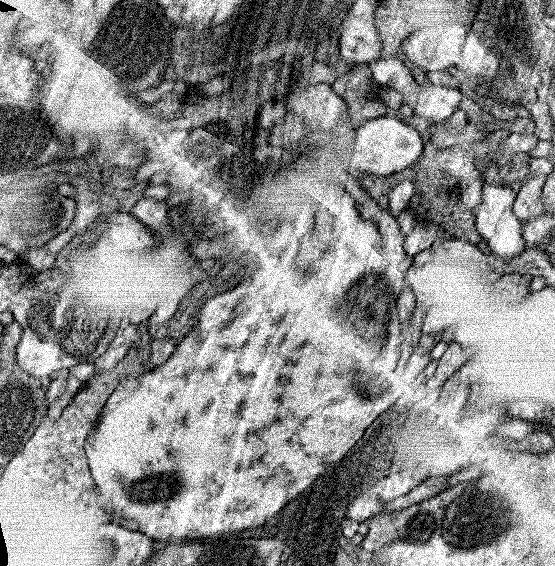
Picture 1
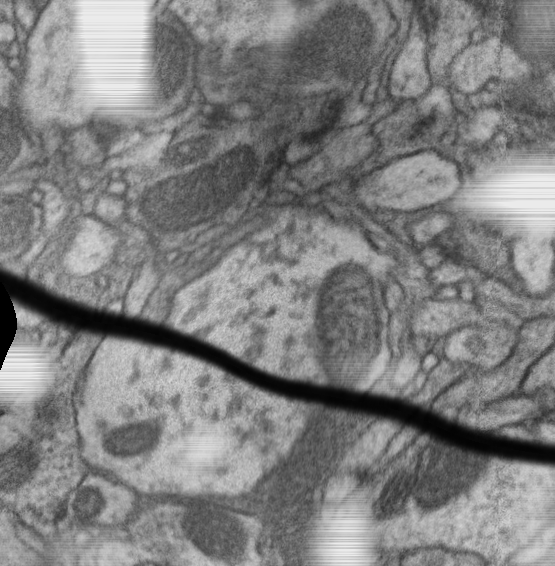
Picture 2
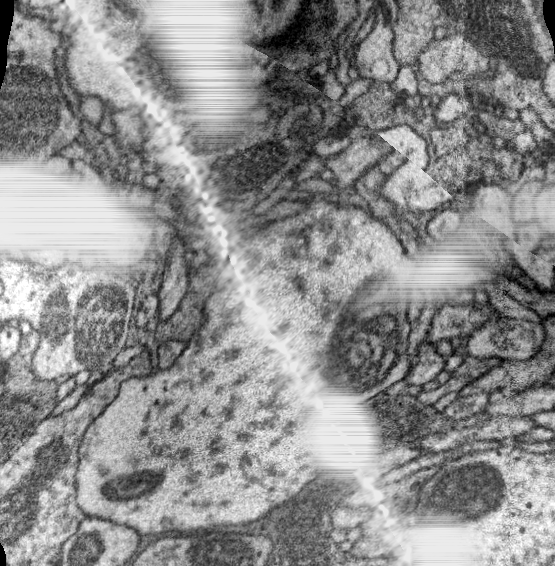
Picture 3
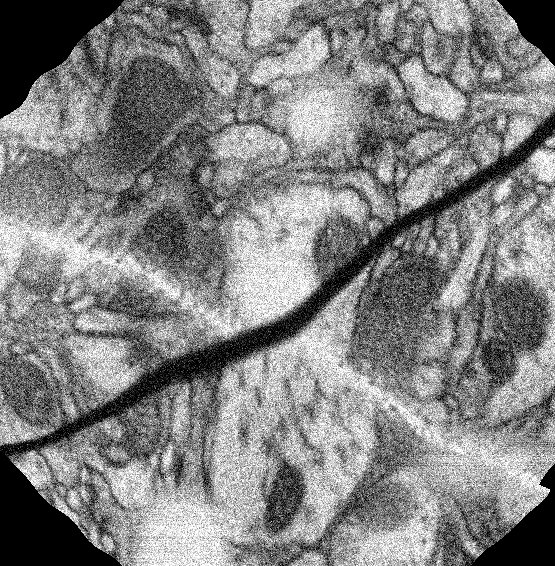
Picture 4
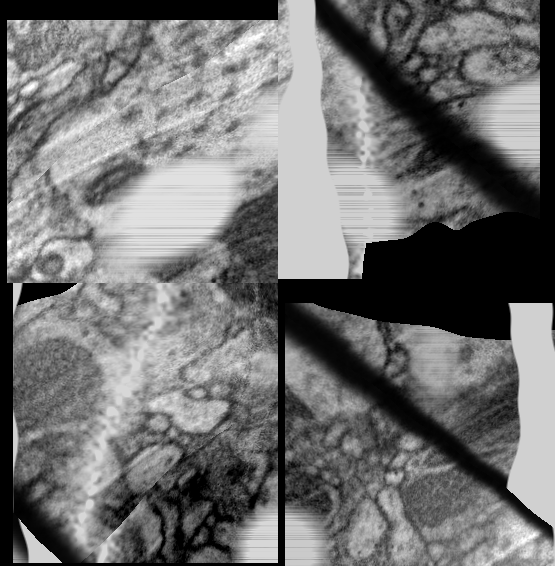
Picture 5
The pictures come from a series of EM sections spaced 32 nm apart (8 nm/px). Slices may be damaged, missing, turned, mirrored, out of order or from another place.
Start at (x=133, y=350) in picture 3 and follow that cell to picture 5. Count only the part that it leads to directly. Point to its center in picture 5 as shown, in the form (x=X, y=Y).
(x=51, y=86)

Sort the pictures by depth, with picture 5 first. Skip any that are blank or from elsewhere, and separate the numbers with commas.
5, 4, 1, 2, 3

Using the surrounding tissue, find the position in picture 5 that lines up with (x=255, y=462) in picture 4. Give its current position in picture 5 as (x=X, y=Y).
(x=120, y=141)

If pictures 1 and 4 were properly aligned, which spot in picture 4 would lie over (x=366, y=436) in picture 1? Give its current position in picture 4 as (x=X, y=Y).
(x=361, y=313)

